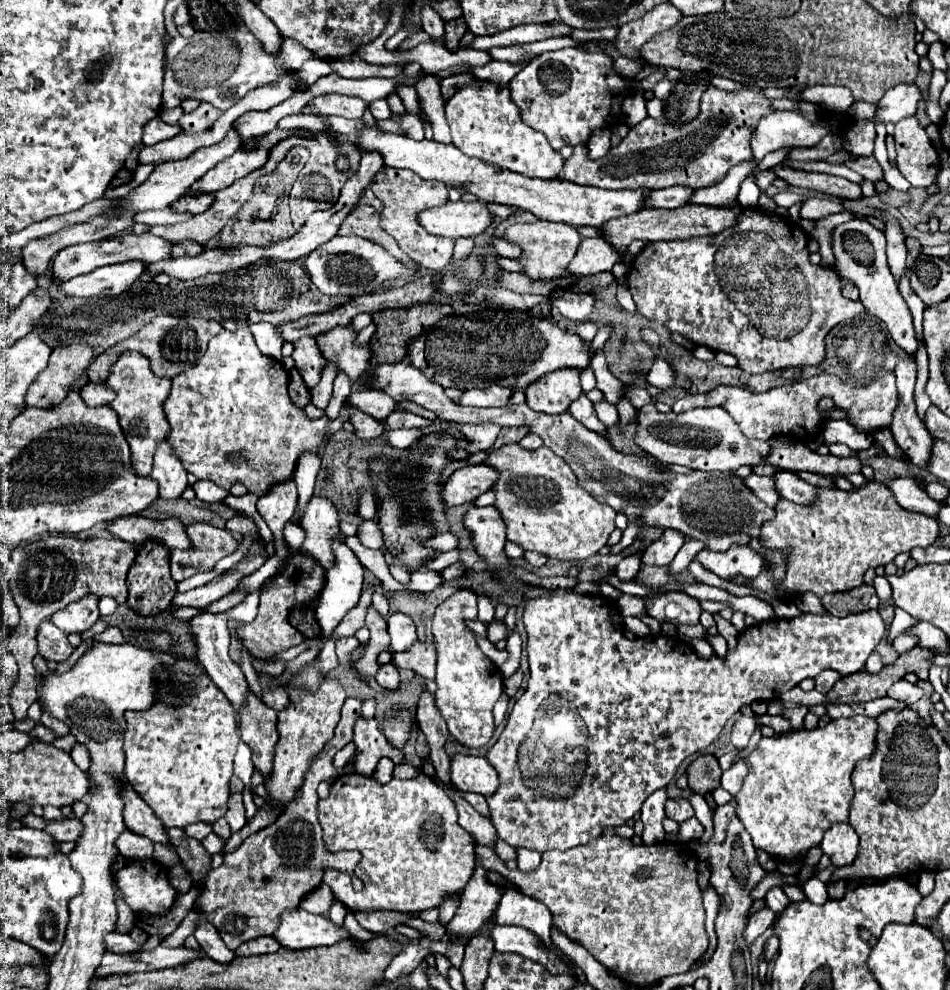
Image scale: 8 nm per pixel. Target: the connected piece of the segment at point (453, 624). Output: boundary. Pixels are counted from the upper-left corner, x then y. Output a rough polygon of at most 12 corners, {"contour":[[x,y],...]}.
{"contour":[[462,588],[432,618],[436,706],[464,746],[494,734],[502,674],[468,620]]}

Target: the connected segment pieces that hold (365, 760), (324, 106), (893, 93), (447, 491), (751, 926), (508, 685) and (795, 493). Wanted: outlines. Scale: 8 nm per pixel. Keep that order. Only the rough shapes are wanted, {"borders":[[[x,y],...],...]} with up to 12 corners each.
{"borders":[[[376,720],[354,726],[356,772],[372,776],[382,756],[396,764],[402,750],[392,748]],[[344,94],[316,96],[302,114],[362,118],[366,102]],[[916,84],[890,88],[876,108],[878,122],[916,114]],[[490,464],[456,470],[446,486],[448,506],[474,502],[498,480]],[[768,908],[750,916],[744,930],[746,946],[768,930],[774,914]],[[522,670],[504,680],[504,692],[514,698],[522,684]],[[794,472],[774,474],[776,490],[782,498],[810,504],[814,486]]]}

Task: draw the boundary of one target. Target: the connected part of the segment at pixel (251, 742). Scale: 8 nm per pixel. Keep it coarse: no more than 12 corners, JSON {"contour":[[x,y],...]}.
{"contour":[[250,688],[238,708],[240,738],[268,776],[278,742],[276,712]]}

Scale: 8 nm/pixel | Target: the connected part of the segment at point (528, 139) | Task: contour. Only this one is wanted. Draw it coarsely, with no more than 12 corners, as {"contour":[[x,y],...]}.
{"contour":[[477,80],[446,102],[466,156],[552,180],[564,158],[520,120],[510,88]]}

